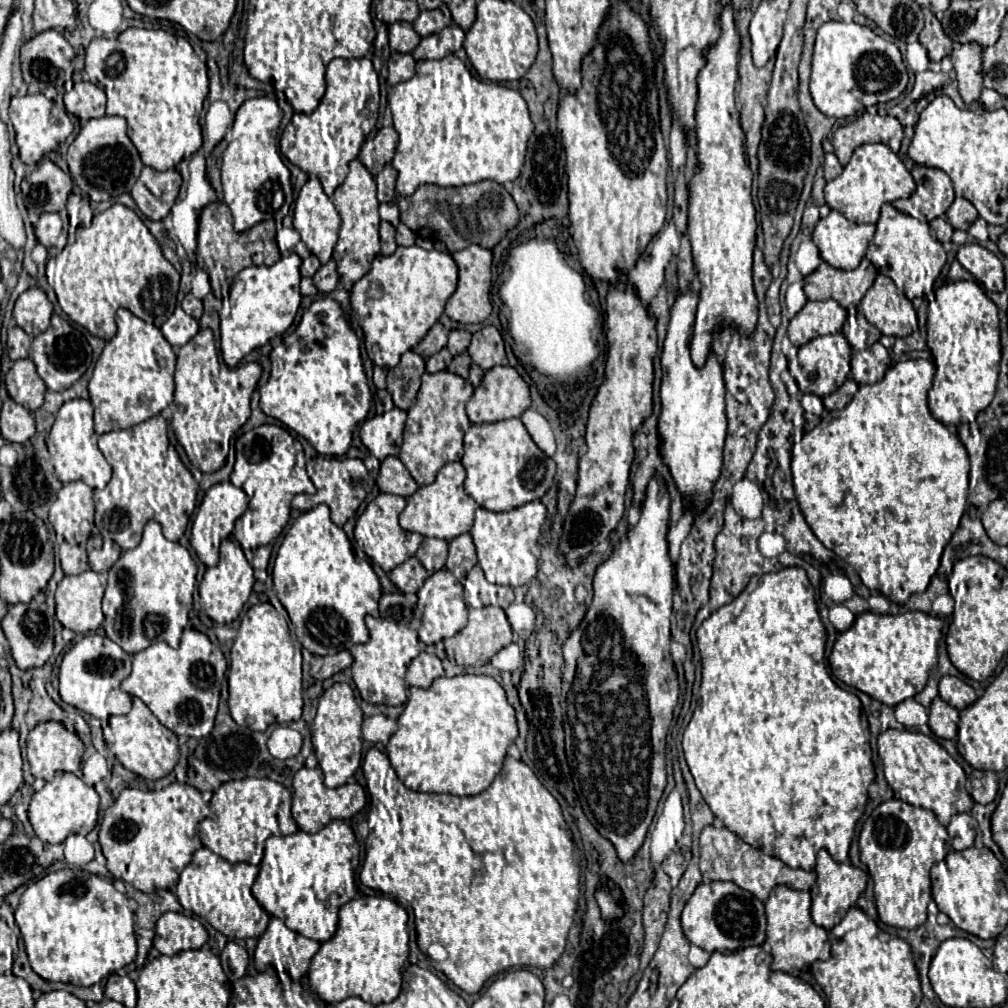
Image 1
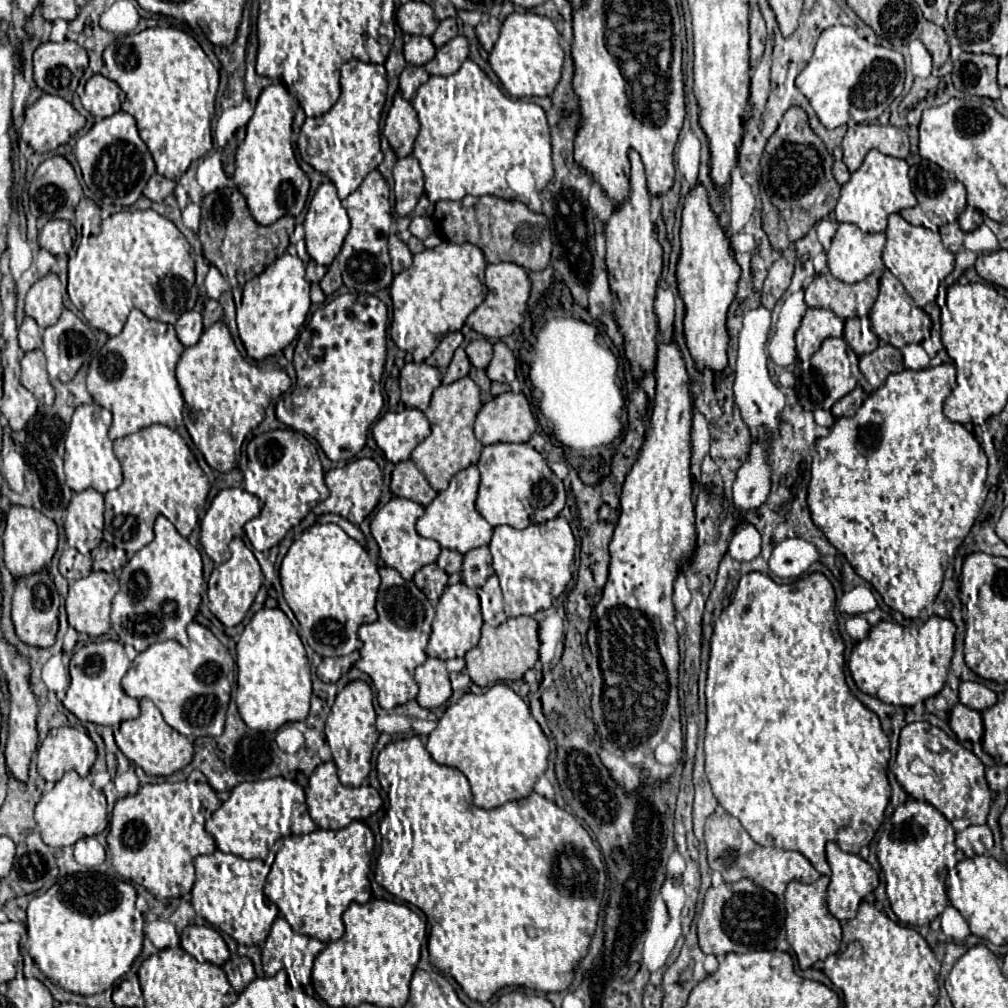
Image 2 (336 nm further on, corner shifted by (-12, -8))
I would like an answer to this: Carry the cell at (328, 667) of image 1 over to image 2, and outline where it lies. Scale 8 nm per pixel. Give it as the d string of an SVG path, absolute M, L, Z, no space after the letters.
M352 652L350 656L340 656L340 658L324 658L316 674L322 682L338 682L340 676L344 676L358 658L360 658L358 652Z

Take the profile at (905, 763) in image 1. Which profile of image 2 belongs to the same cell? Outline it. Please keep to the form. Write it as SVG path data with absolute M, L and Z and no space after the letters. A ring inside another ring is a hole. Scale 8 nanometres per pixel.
M912 722L904 726L900 732L900 748L894 764L894 774L900 786L914 800L928 802L936 810L940 810L956 832L974 824L986 824L988 810L992 804L992 792L984 778L984 764L970 750L960 746L954 738L950 738L940 728L928 722ZM914 758L930 766L934 770L934 776L932 774L920 776L910 772L910 764Z

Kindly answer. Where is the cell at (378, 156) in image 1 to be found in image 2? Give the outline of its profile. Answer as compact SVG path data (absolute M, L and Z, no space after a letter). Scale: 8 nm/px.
M396 94L394 104L386 118L384 130L382 130L390 142L396 158L406 158L412 154L412 144L416 140L418 128L420 128L420 124L418 124L416 110L412 108L412 104L408 100L404 100L402 96Z

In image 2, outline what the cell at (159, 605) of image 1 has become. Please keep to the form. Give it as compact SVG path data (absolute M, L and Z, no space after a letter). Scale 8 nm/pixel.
M158 516L156 528L154 528L156 538L144 546L140 552L136 552L126 568L122 568L120 574L120 592L112 600L112 628L116 630L118 638L122 644L134 646L136 652L144 652L150 644L162 642L162 640L176 640L182 646L188 646L188 636L186 636L186 626L194 620L200 598L204 591L204 578L202 578L202 558L200 552L186 540L182 538L174 524L168 522L164 516Z

